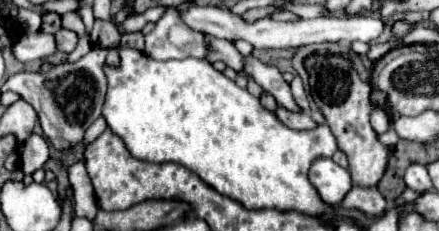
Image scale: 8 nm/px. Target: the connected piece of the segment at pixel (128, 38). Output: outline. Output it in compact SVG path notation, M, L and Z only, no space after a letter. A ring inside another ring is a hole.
M124 33L120 39L120 47L130 47L136 51L144 51L144 33Z

